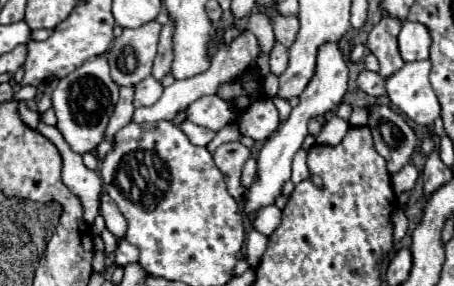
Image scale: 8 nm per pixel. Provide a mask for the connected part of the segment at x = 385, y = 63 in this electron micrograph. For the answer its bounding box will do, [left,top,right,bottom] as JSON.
[367,17,405,77]

